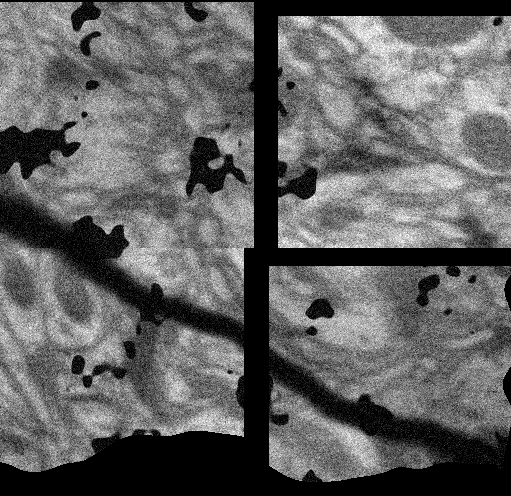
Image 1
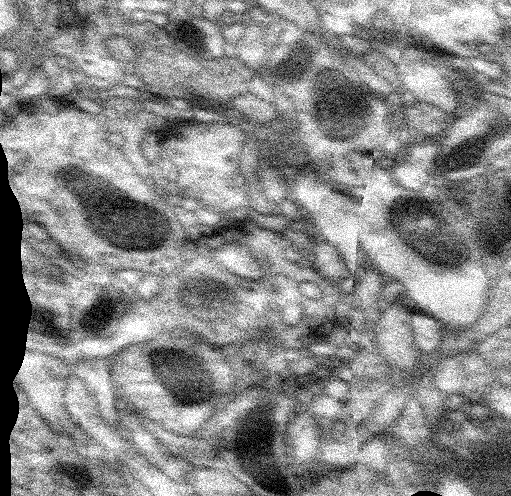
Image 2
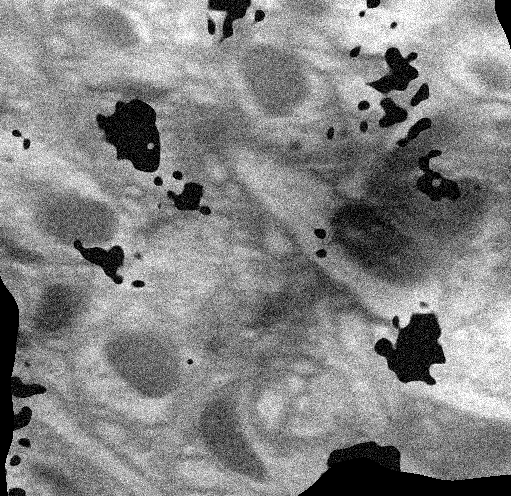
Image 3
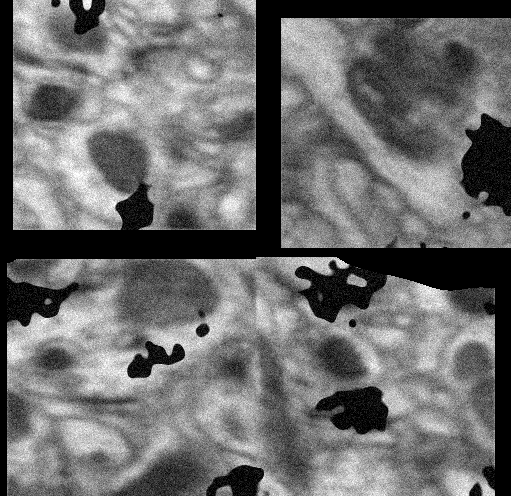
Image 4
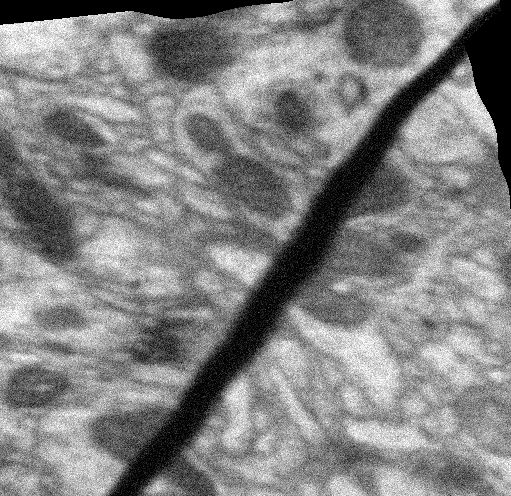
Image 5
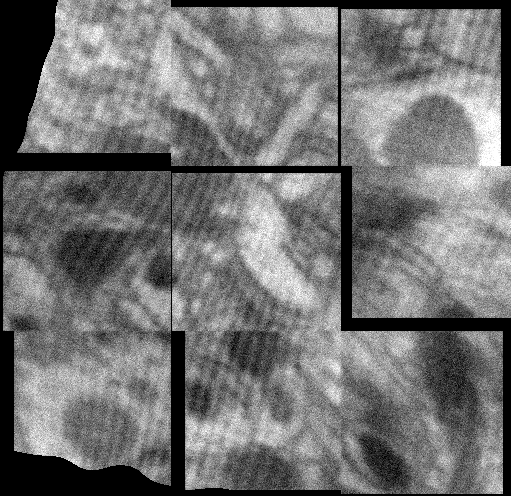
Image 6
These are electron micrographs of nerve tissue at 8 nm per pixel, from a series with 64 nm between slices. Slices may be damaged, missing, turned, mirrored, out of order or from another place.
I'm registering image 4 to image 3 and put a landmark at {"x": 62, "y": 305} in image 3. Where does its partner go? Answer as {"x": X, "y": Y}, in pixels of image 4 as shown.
{"x": 56, "y": 102}

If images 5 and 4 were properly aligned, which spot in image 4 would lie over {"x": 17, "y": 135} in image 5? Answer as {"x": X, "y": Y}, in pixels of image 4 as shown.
{"x": 288, "y": 363}

